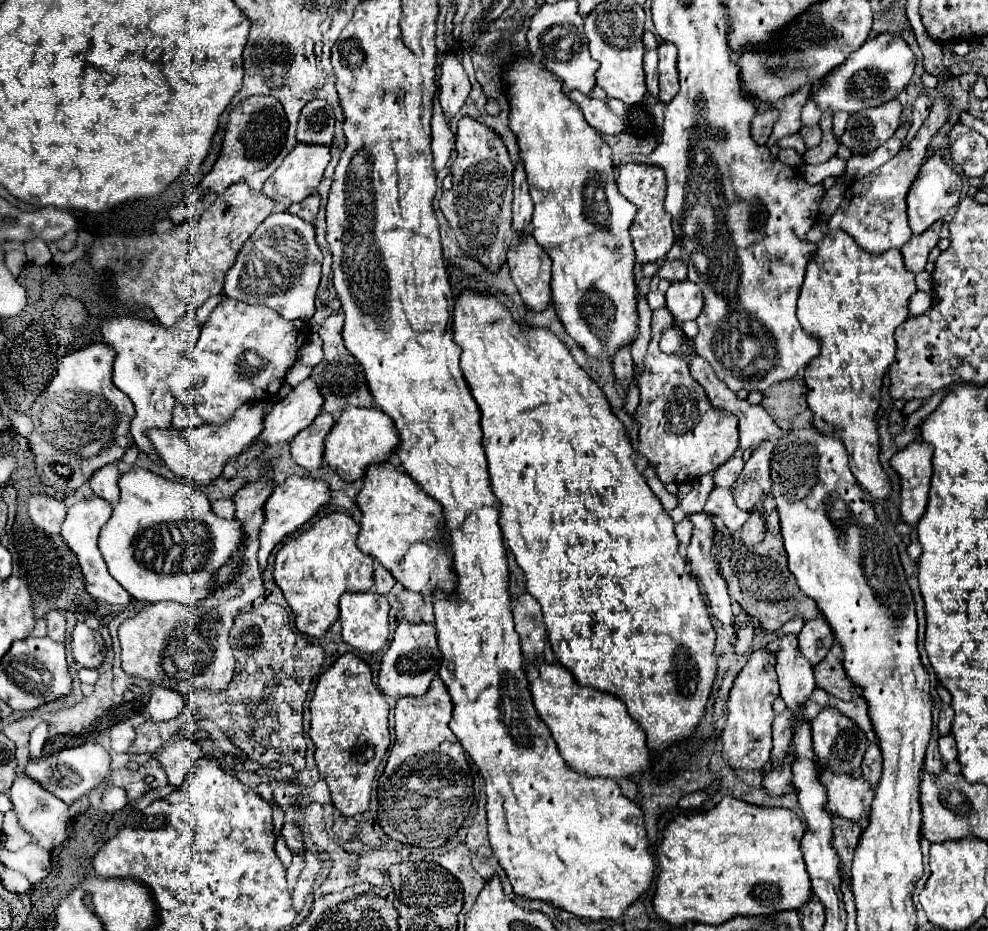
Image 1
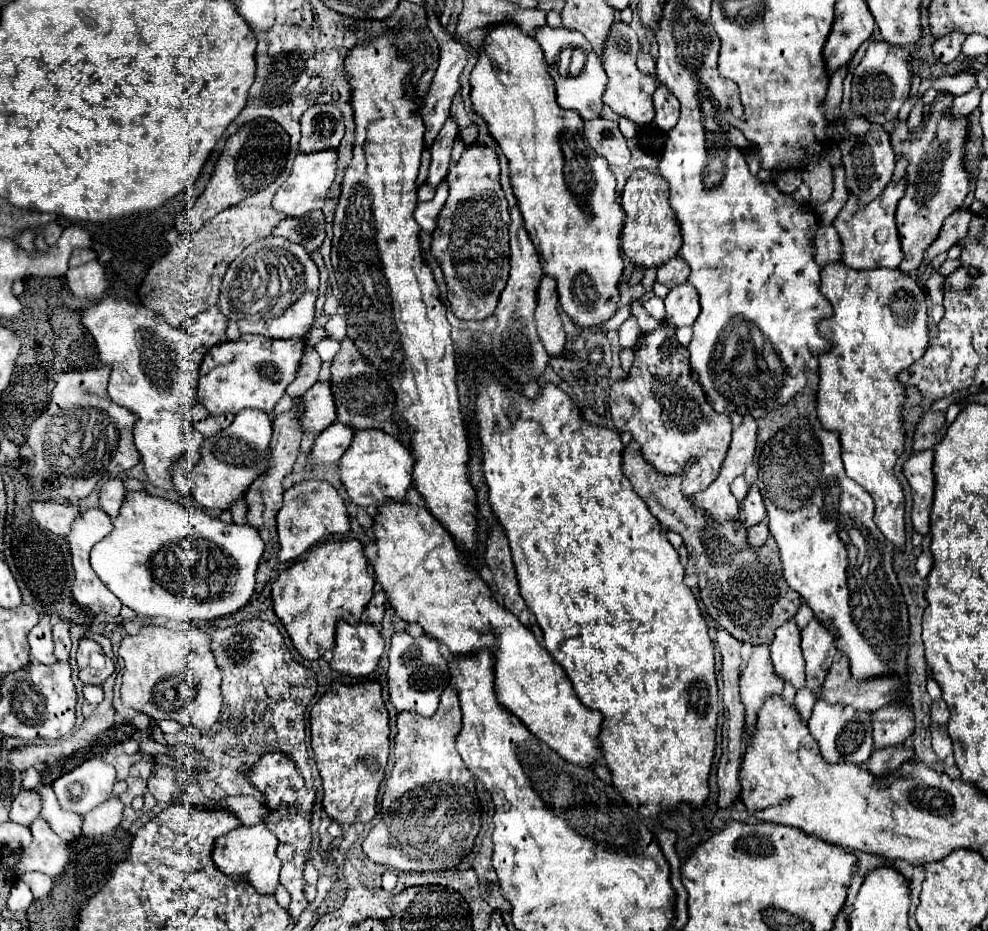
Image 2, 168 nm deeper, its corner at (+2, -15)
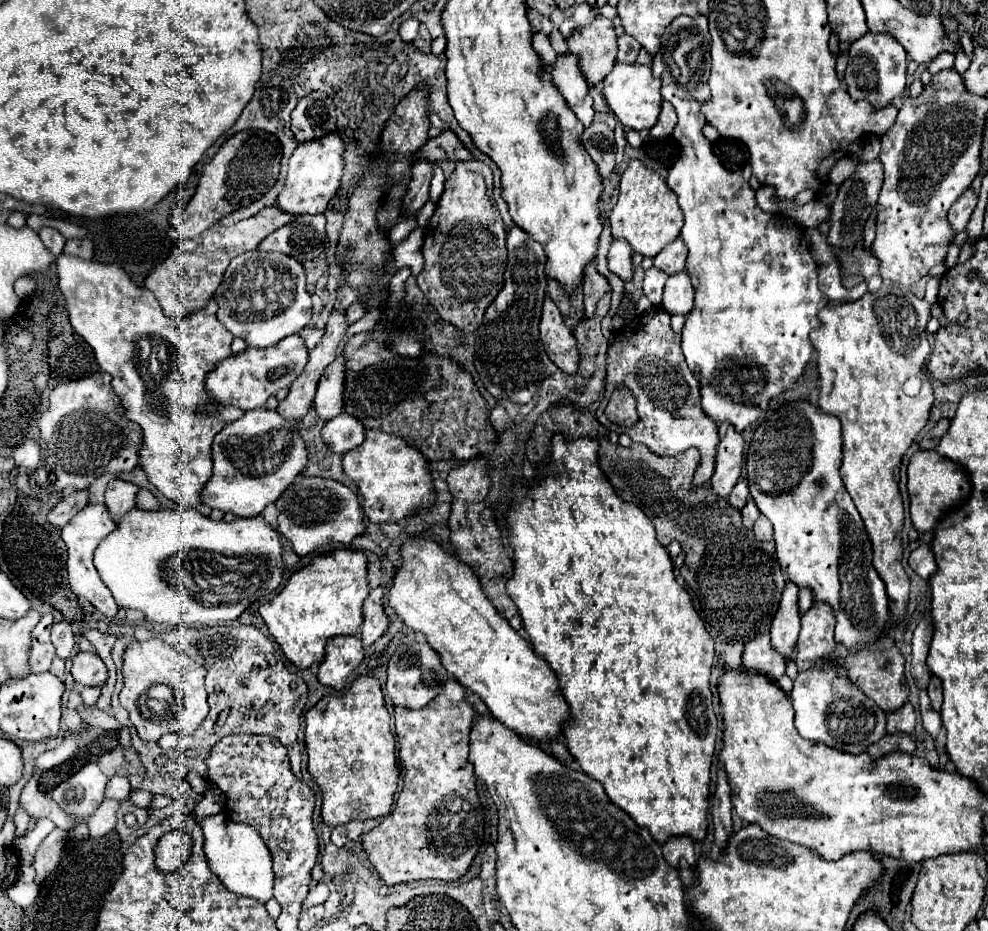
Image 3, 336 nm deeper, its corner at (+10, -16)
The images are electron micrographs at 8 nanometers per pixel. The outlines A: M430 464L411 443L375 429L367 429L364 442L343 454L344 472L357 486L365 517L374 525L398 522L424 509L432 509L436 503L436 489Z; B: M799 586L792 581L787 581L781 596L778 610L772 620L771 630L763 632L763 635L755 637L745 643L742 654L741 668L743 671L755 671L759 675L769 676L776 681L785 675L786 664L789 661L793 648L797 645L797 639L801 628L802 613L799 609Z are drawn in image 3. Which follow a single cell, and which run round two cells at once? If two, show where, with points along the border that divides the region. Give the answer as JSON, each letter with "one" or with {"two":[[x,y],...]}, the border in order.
{"A":"one","B":{"two":[[769,632],[770,645],[787,660]]}}

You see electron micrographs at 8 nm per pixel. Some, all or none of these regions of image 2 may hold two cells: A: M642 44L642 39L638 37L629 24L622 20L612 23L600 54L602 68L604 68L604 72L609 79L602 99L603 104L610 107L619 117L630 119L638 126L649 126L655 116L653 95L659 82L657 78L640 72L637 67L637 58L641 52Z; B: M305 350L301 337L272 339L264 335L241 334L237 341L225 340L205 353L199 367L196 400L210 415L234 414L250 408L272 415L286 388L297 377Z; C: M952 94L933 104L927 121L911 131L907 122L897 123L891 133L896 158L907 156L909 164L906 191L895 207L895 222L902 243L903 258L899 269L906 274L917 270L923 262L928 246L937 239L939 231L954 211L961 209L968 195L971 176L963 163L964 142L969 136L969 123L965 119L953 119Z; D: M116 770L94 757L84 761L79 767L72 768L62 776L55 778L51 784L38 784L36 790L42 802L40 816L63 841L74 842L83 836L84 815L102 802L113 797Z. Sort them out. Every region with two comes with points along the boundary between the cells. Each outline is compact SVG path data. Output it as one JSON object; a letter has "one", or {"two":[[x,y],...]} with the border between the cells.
{"A":"one","B":"one","C":"one","D":{"two":[[51,784],[51,789],[59,806],[65,810],[79,813],[82,816]]}}

